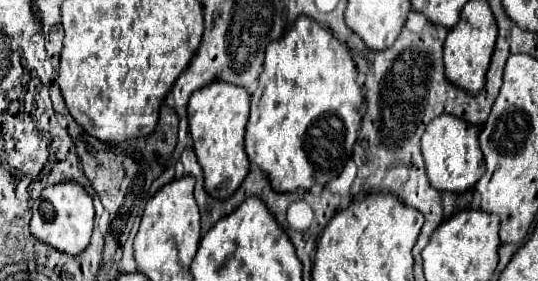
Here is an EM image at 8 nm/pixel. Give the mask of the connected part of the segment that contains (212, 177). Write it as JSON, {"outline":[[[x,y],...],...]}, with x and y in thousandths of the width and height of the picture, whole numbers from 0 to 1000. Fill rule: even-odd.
{"outline":[[[400,285],[377,313],[370,313],[355,356],[351,356],[351,477],[359,491],[359,534],[366,548],[366,569],[381,612],[381,676],[403,705],[403,712],[422,712],[452,648],[452,633],[463,612],[463,562],[452,527],[455,498],[455,441],[459,441],[459,370],[463,370],[463,335],[448,306],[422,299],[411,285]]]}

